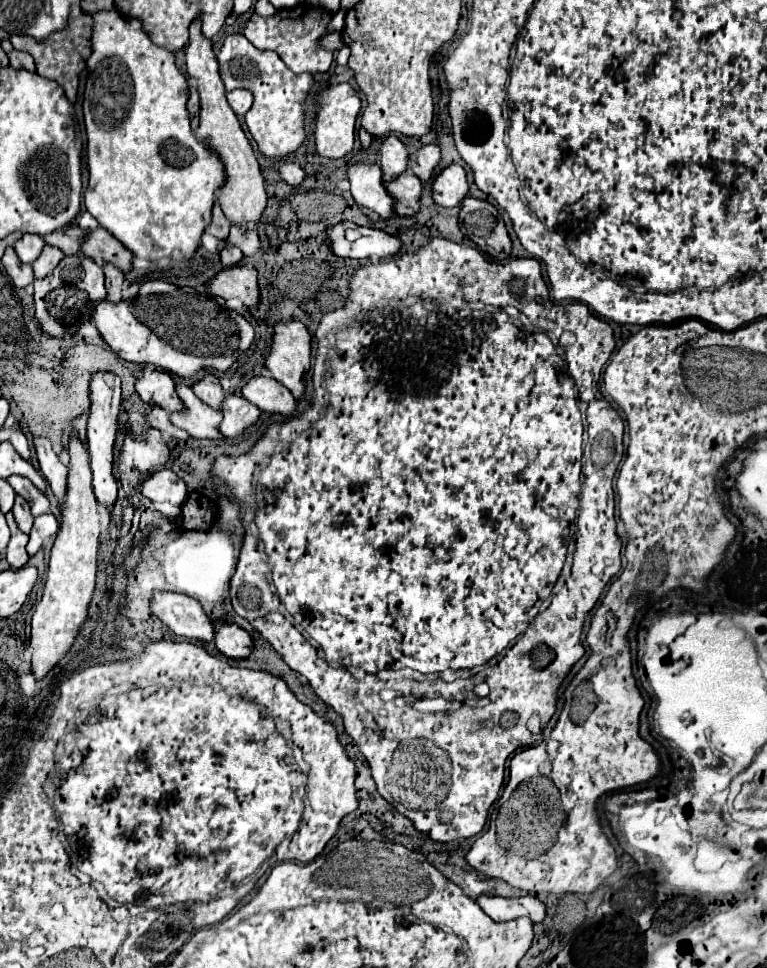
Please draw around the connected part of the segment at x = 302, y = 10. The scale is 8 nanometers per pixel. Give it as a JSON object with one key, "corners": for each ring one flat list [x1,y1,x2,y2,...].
{"corners":[[302,3,302,5,296,5,296,9,278,11,272,19,266,19,266,17,260,17,260,15,252,13,246,19,246,27,244,27,242,33,246,35,246,38,251,43,254,43,254,47,258,47,260,50,266,49,280,53,280,59,294,73,312,73,314,75,314,73,328,71,330,63,334,59,332,51,322,49,318,45,318,41,328,35,328,27,326,25,330,23,330,19,332,19,330,11,324,11,322,7,314,9,312,5]]}

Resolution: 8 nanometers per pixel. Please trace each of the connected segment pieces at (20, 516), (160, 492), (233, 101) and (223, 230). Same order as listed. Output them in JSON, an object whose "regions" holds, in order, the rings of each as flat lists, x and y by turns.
{"regions":[[[16,497,16,503,14,503,14,507,12,507,12,513,14,513,14,519,16,519,18,529,20,529,22,533,30,533,34,517,32,517,32,513,30,513,30,509,28,509,28,503,26,503,22,497]],[[162,467,148,473,146,479,140,481,140,493,150,501,172,503,180,507,180,501,188,497,188,487,176,477,176,473,172,473,168,467]],[[234,89,228,93,228,103,234,109,234,113,242,117,252,107,252,93,248,89]],[[216,203,214,209,212,209,212,223,208,225,206,233,218,237,218,239,226,239,228,237,228,229,230,229,230,221,224,217,220,205]]]}

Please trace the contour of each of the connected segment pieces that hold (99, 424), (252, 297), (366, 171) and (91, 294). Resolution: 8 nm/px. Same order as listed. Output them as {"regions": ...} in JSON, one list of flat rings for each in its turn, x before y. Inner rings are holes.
{"regions":[[[92,373,90,379,90,413,88,413,88,427,86,427,86,441,90,453,90,469,94,473,94,493,100,505,112,509,116,501,118,483,112,475,114,463,114,439,118,429,118,409,120,409,120,377,114,373]],[[226,267,218,271,208,283,208,291,214,297,222,299,240,299,244,305,254,305,258,301,258,281,256,281,256,269,254,267]],[[370,161,354,163,346,169,350,181,350,193,354,201,370,211,376,211,380,217,396,217,392,213,392,197,384,193,380,167]],[[66,255,50,275,34,281,36,317,40,321,42,331,46,331,48,335,54,335,54,337,66,335,68,309,74,309,74,305,86,305,88,301,100,301,100,299,106,299,104,271,90,257]]]}

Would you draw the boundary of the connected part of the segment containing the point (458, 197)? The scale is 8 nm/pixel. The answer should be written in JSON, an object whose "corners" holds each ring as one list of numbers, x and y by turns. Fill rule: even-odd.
{"corners":[[448,165,434,177,432,199,436,205,458,207,464,197,468,197,468,183,460,165]]}

